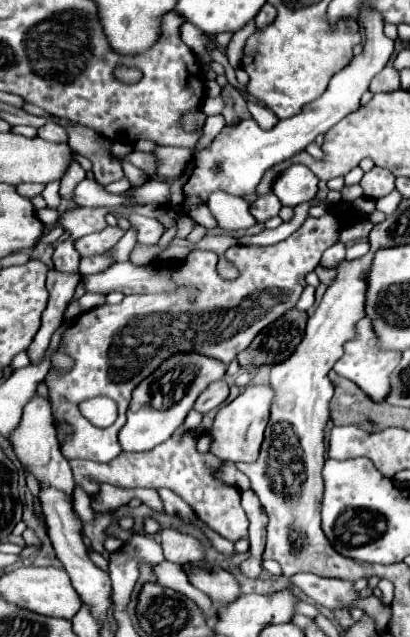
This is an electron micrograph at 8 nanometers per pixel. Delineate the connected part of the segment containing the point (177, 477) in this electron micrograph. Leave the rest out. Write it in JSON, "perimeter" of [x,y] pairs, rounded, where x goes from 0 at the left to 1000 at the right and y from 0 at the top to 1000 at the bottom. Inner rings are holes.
{"perimeter":[[[432,677],[417,692],[383,699],[378,705],[359,711],[295,711],[285,721],[266,727],[232,727],[207,721],[173,721],[168,730],[178,736],[183,761],[193,761],[212,777],[241,774],[241,758],[266,758],[295,768],[393,768],[407,765],[427,771],[451,790],[466,793],[466,799],[480,805],[480,812],[515,827],[524,837],[559,849],[583,849],[602,843],[602,808],[588,796],[588,774],[578,765],[544,758],[529,752],[529,736],[544,730],[539,721],[529,721],[520,711],[485,711],[480,708],[480,689],[495,677]]]}

